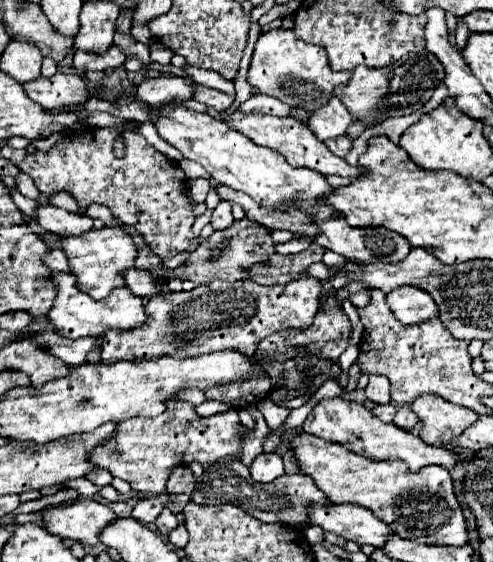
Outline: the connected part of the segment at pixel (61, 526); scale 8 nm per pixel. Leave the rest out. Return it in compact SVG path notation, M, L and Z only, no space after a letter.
M76 499L72 503L52 505L40 511L44 527L62 537L74 539L82 545L98 545L98 533L116 519L114 511L92 499Z

